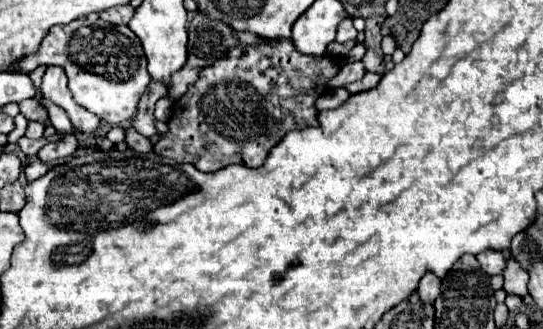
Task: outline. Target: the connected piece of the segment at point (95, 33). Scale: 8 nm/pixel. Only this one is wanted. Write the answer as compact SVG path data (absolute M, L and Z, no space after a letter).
M88 20L58 24L44 36L36 56L40 64L62 66L68 76L68 90L72 92L72 98L100 120L114 126L130 122L136 116L140 96L150 84L140 40L128 26L94 26Z

